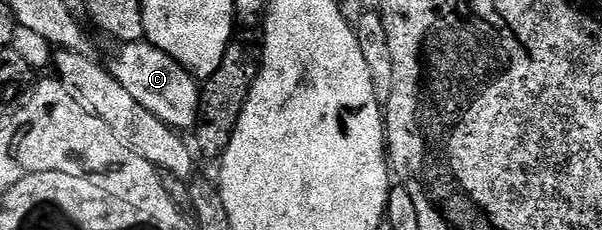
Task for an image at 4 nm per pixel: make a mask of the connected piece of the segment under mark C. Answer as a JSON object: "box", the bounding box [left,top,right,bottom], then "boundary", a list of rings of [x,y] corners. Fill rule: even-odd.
{"box":[105,41,200,133],"boundary":[[[146,41],[142,43],[125,43],[114,48],[111,60],[105,66],[113,78],[121,81],[129,94],[137,100],[137,105],[145,105],[153,117],[157,117],[166,127],[180,133],[194,128],[199,122],[200,84],[190,71],[186,71],[169,53],[157,49]]]}

